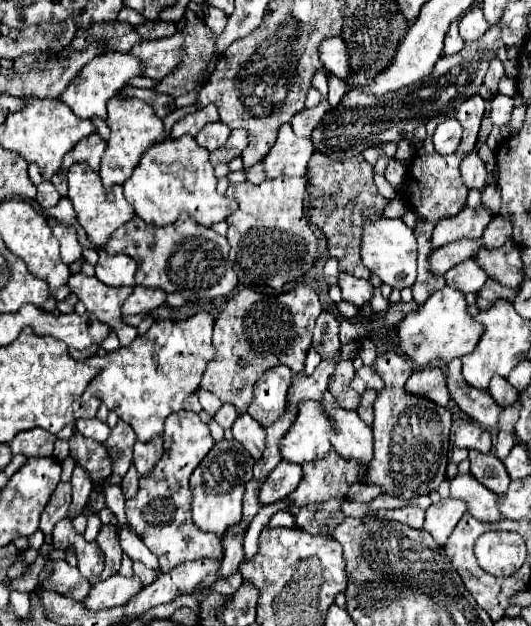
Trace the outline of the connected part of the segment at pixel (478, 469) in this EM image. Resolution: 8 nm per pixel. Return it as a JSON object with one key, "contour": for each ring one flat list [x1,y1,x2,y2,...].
{"contour":[[469,450,469,460,471,460,473,478,477,478,485,488,503,496,511,484,511,478,503,462,493,454,481,454,477,450]]}

